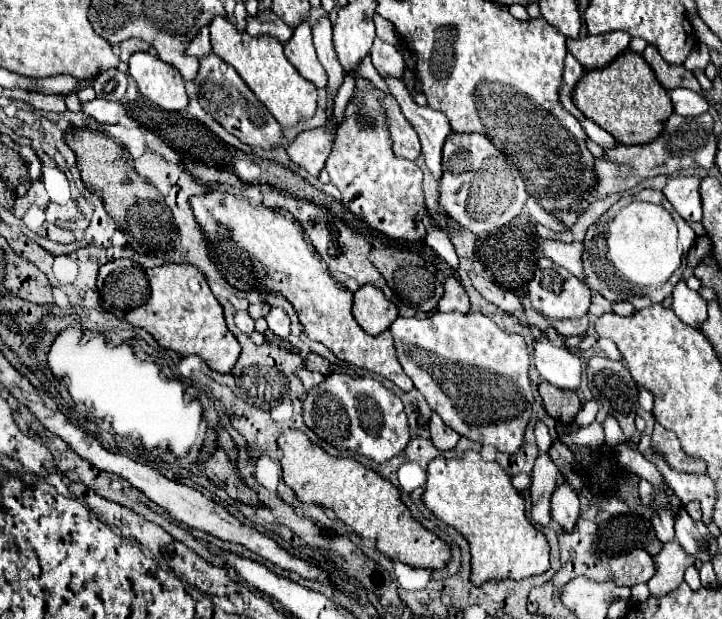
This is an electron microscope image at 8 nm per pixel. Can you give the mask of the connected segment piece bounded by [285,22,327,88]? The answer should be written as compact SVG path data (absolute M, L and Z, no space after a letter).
M303 22L295 28L293 38L285 44L285 56L305 80L313 82L317 88L327 86L327 72L323 70L321 62L317 60L317 54L313 48L313 38L311 38L311 28L307 22Z

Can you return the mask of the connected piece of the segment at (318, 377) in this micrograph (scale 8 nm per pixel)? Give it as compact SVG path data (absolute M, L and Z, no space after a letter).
M305 368L297 370L297 376L299 376L299 380L303 382L303 386L305 386L307 390L313 388L313 386L317 386L317 384L323 380L323 374L319 374L319 372L311 372L311 370L305 370Z

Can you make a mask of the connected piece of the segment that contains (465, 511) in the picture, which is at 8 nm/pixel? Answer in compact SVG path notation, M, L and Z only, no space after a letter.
M467 450L461 458L435 458L427 466L427 482L421 500L441 522L455 528L469 542L469 578L475 586L495 578L521 580L547 572L549 544L525 518L523 498L497 462L487 462L473 450Z

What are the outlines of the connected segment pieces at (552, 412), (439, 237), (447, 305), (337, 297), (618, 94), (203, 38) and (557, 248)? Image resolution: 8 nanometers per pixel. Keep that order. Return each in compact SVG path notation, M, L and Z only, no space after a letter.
M541 382L539 394L543 400L543 406L551 418L563 424L571 424L575 414L581 410L581 400L577 392L569 392L565 388L557 388L553 384Z
M429 216L425 218L425 226L427 226L425 244L431 246L443 260L447 260L447 264L449 264L453 270L457 270L459 258L457 258L457 254L455 254L455 248L453 248L453 244L451 244L447 232L441 232L439 228L435 228L435 224L433 224L433 220L431 220Z
M447 278L447 282L445 282L445 294L439 300L437 310L439 312L453 312L453 310L457 310L461 314L467 314L469 308L471 308L469 296L467 296L465 288L461 286L461 282L457 278Z
M209 188L207 194L191 196L189 204L207 240L211 260L233 288L241 292L257 290L261 294L281 294L293 304L309 338L325 344L339 360L381 374L405 392L413 388L411 378L403 372L403 368L399 368L391 332L383 332L375 338L357 324L351 314L353 292L333 280L327 264L315 252L305 228L291 212L283 208L269 210L263 204L253 206L247 198L213 188Z
M625 50L605 68L589 70L573 88L573 104L607 130L621 144L647 144L663 130L663 124L673 114L669 92L657 84L651 66L641 54Z
M207 26L199 30L199 34L193 38L193 42L185 48L187 56L195 56L195 58L203 58L207 54L211 54L211 42L209 42L209 32Z
M539 240L539 248L541 248L543 256L555 260L555 264L567 268L577 278L583 278L583 274L581 274L581 270L583 270L583 266L581 266L583 244L581 242L563 244L563 242L557 242L557 240Z

